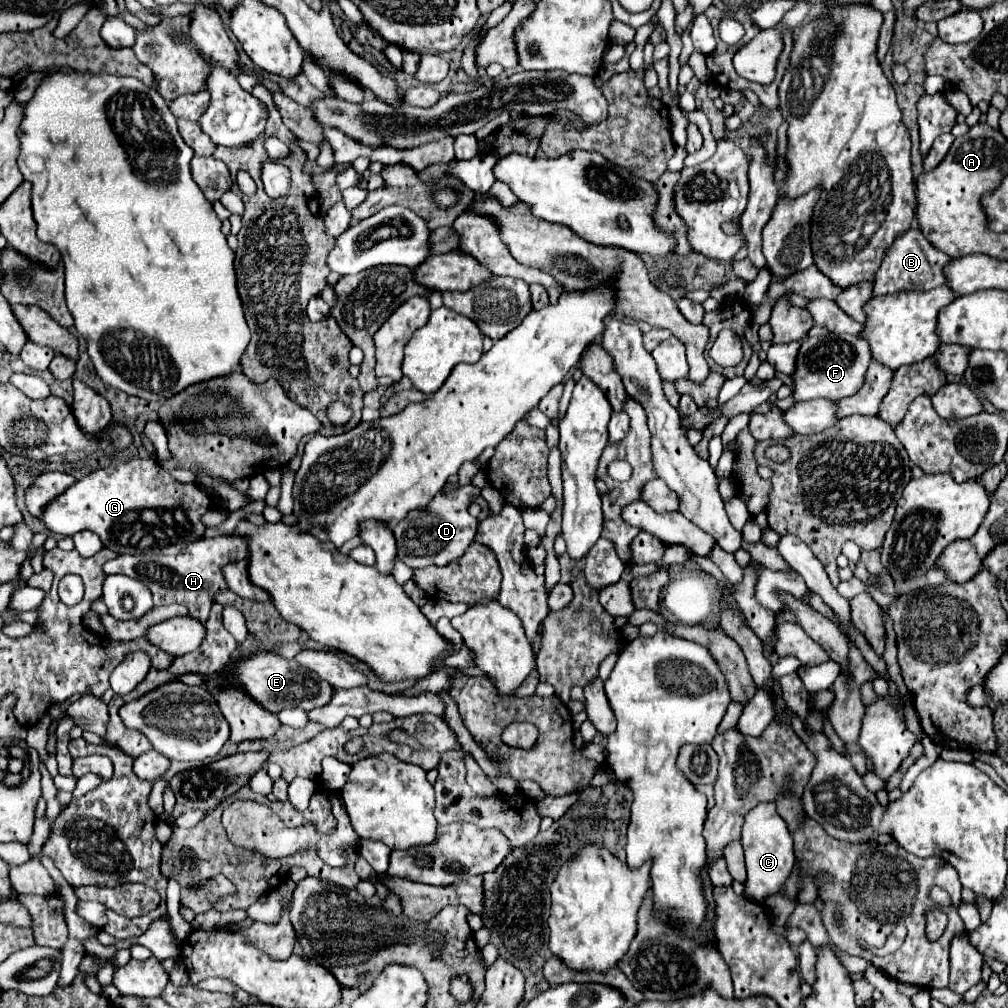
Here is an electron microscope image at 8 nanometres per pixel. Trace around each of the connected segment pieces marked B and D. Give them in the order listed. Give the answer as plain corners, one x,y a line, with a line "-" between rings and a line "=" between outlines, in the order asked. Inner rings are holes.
909,228
909,232
897,236
889,252
885,252
885,260
875,274
875,296
893,294
899,290
931,290
941,286
945,284
945,264
949,264
949,260
951,256
945,256
945,252
933,248
919,228
=
471,484
459,486
447,494
439,492
429,502
429,506
409,512
407,518
393,528
397,540
397,558
413,570
425,566
445,566
451,560
459,558
465,552
465,548
473,542
477,528
477,518
473,518
467,512
473,494
479,494
479,488

